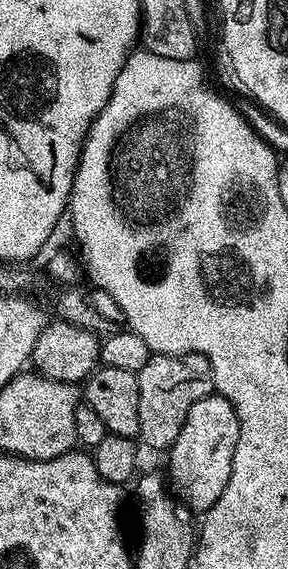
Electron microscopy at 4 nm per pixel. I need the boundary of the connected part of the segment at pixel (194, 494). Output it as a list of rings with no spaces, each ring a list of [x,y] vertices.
[[[205,396],[196,402],[196,406],[192,406],[192,410],[188,410],[188,418],[184,426],[180,426],[180,434],[176,434],[176,442],[168,450],[168,487],[187,509],[190,507],[197,514],[204,514],[216,502],[216,498],[224,494],[224,486],[228,486],[228,478],[232,474],[232,458],[236,454],[239,438],[238,415],[232,402],[223,396]]]

